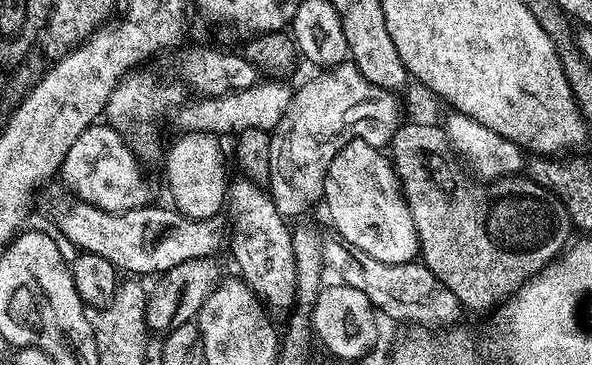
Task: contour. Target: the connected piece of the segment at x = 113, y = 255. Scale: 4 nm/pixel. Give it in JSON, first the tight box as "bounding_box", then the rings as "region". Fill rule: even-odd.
{"bounding_box":[41,184,229,276],"region":[[[62,184],[48,185],[42,191],[41,202],[42,198],[44,204],[47,205],[48,216],[56,222],[58,228],[73,245],[79,246],[75,248],[89,254],[105,256],[105,260],[109,260],[116,270],[120,272],[128,270],[131,273],[128,275],[131,276],[143,276],[139,274],[158,276],[164,274],[169,268],[177,268],[177,264],[185,264],[185,260],[211,258],[215,256],[215,253],[222,246],[224,249],[225,243],[229,238],[228,227],[226,225],[223,227],[222,217],[219,216],[207,219],[187,218],[174,208],[166,210],[165,207],[154,206],[154,204],[139,206],[135,210],[127,210],[123,214],[110,214],[89,204],[85,200],[81,200],[73,191],[68,190]]]}

